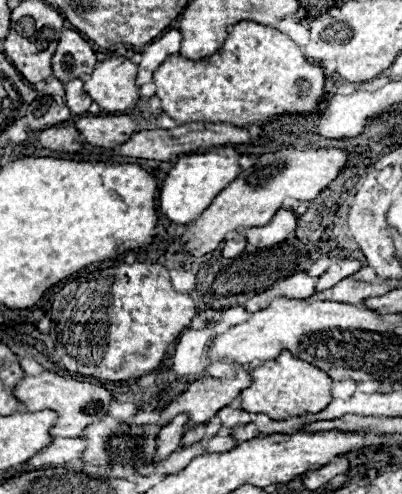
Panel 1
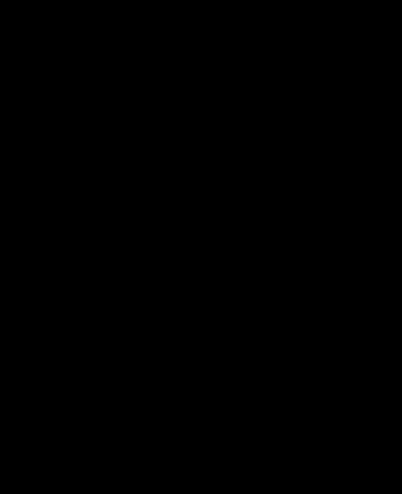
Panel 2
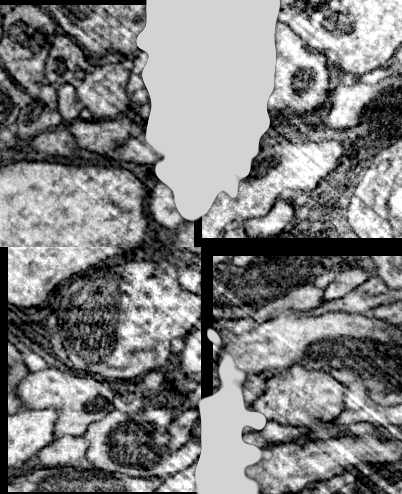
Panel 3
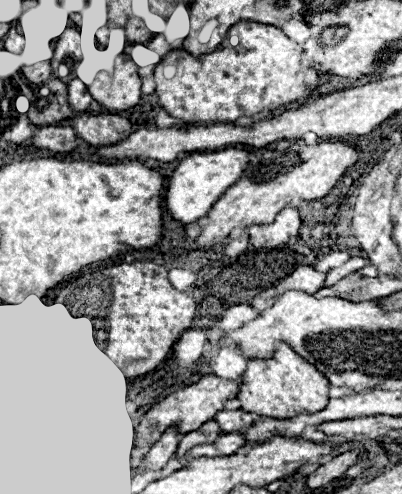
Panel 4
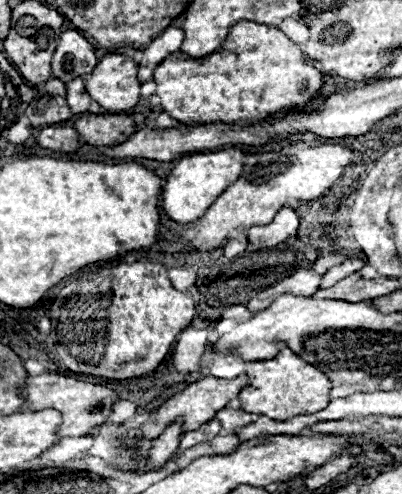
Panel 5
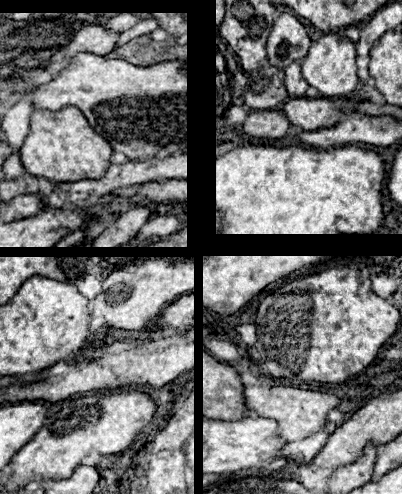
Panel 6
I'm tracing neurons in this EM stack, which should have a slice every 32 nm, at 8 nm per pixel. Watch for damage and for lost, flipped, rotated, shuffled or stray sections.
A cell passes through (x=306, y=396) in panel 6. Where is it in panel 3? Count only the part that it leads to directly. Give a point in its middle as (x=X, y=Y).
(x=81, y=401)

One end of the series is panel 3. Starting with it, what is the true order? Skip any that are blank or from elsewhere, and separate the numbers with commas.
3, 1, 5, 4, 6

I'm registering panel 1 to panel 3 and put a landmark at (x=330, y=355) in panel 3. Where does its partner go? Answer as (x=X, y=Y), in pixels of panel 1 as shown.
(x=319, y=346)

